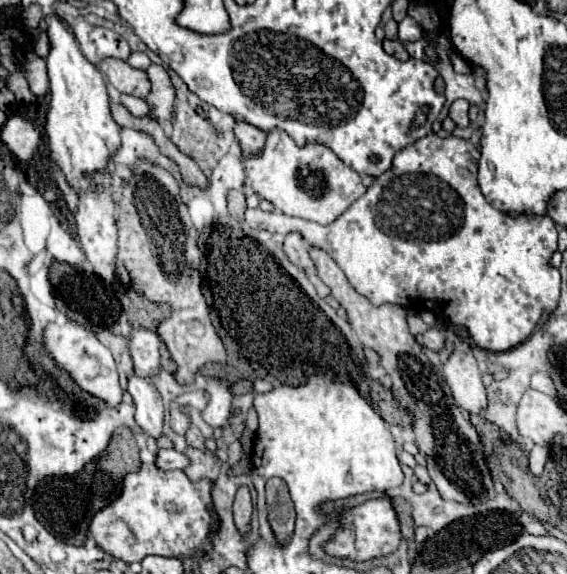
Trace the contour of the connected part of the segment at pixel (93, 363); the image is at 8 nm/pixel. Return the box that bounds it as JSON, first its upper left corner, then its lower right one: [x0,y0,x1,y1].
[44,321,122,407]

